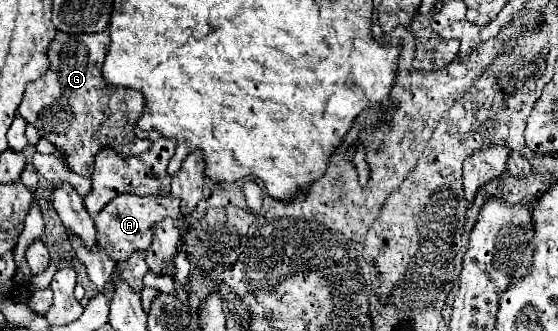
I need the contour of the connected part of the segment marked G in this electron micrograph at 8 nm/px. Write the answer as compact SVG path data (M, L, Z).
M57 32L47 72L27 86L19 106L25 122L33 124L43 138L61 148L71 170L79 176L93 174L93 158L107 144L113 144L123 156L145 152L151 146L151 140L139 140L133 132L135 122L143 114L143 94L131 88L111 88L103 80L101 66L109 44L109 32L79 36Z

